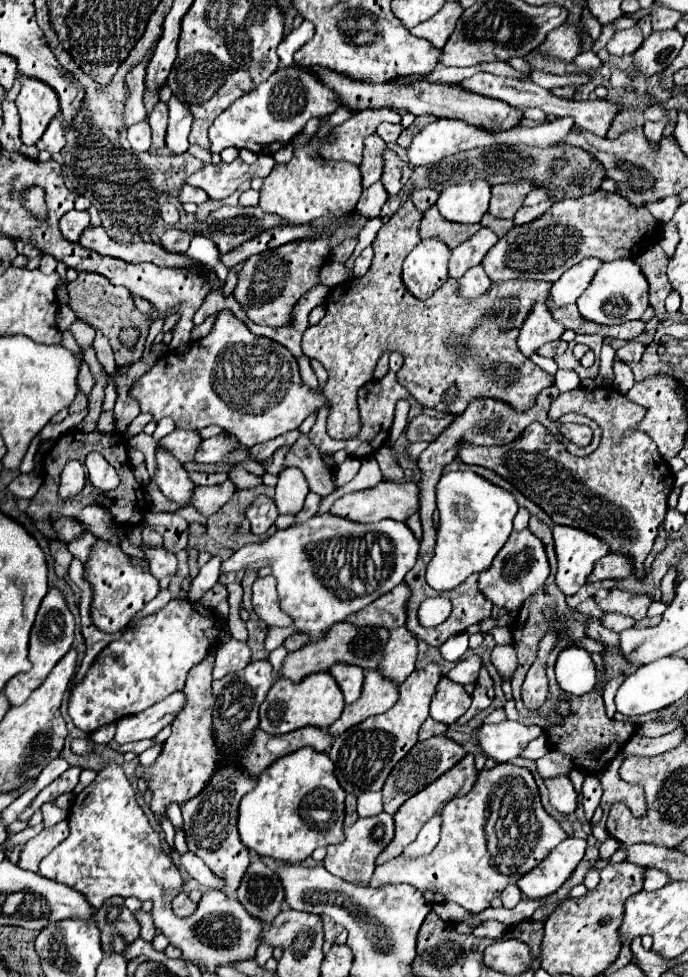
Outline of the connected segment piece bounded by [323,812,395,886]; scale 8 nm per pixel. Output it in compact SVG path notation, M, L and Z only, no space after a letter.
M381 812L371 818L359 818L353 826L345 828L345 842L343 844L327 846L327 856L323 860L323 866L331 874L341 876L343 880L347 880L351 884L369 886L373 868L375 868L375 860L385 850L385 846L393 840L393 836L395 836L395 820L391 814Z

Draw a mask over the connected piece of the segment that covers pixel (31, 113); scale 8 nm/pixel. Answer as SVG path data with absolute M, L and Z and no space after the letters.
M25 78L15 106L21 116L21 140L31 146L43 136L47 124L57 116L59 96L49 84L37 78Z

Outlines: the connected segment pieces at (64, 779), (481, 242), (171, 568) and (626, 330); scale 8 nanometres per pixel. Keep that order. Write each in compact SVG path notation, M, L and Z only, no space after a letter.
M71 766L69 770L65 770L59 778L55 778L47 788L43 788L39 792L39 796L33 800L33 804L19 816L19 820L29 820L33 816L35 810L41 808L43 802L51 802L53 798L57 798L59 794L65 794L65 792L73 792L73 788L77 786L79 782L79 774L83 772L81 766Z
M483 226L479 232L475 232L469 240L465 240L463 244L459 244L457 248L451 250L451 260L449 260L449 276L451 278L459 278L463 276L469 268L481 264L483 256L487 254L487 250L497 242L497 234Z
M141 544L141 548L145 550L145 554L147 554L147 558L149 558L151 574L153 574L157 580L173 578L173 576L177 574L177 558L175 558L175 554L167 552L163 546L145 548L145 546Z
M633 320L633 322L623 322L621 326L615 326L615 338L631 340L637 338L639 334L645 332L645 322L643 320Z

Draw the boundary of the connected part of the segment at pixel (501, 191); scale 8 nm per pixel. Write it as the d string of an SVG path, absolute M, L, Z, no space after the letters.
M521 180L515 184L497 184L493 186L493 196L489 204L489 214L495 218L513 220L515 212L523 206L525 196L535 188L533 180Z

